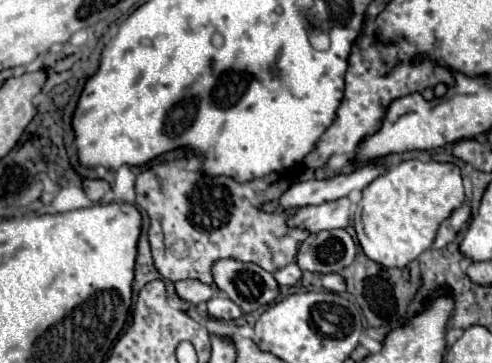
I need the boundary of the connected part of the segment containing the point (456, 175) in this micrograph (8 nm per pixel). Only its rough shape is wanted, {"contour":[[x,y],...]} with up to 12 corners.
{"contour":[[404,160],[362,190],[356,236],[404,268],[464,204],[460,168]]}

